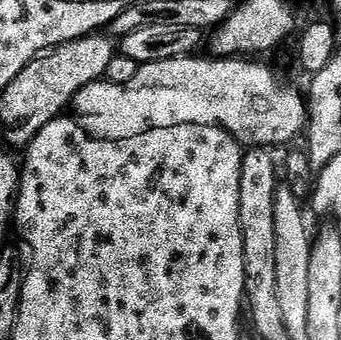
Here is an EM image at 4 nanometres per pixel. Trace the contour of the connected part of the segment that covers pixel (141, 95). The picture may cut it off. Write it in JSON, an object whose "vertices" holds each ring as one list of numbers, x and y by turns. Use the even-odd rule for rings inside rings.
{"vertices":[[191,56,188,58,173,58,172,60,156,60,155,62,143,62,139,65,136,76,132,76,132,80,128,80,128,84,112,84,105,80,101,82,93,82,84,88,80,88,80,92,75,96,72,103,72,110,80,119,83,126,89,134,98,136,106,136,111,130,113,137,118,140,135,138,141,134,152,132,156,128,172,128,173,126,220,126,223,130,228,131,237,142,246,148,275,148,274,146,282,146,285,142,290,142,294,137,301,135,305,131,308,121,308,102,298,90,293,90,290,86,285,86,272,71,266,66,261,66,258,60,243,60,241,57,236,58,216,58,213,56]]}

